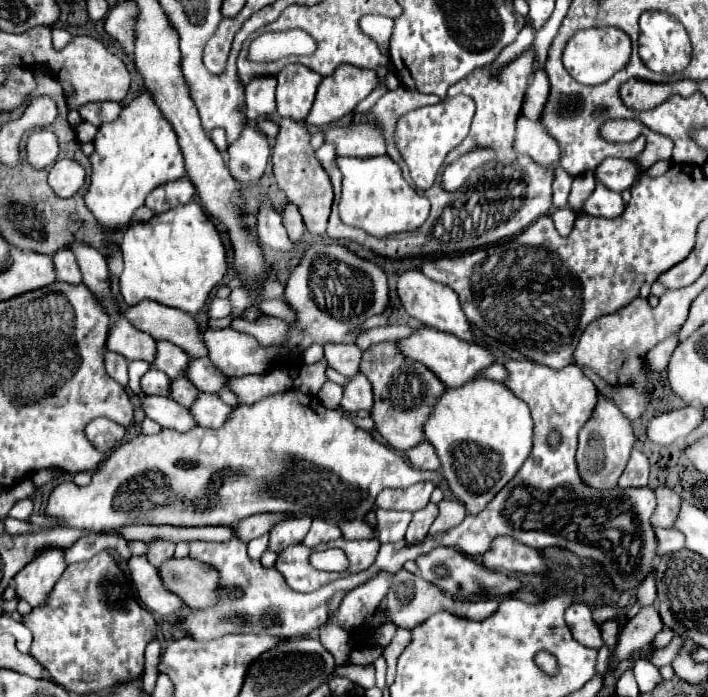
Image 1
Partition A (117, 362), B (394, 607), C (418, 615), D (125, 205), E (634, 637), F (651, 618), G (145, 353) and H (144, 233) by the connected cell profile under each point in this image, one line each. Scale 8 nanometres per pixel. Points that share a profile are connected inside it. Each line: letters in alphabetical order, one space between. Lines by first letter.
A
B C
D
E F
G
H

